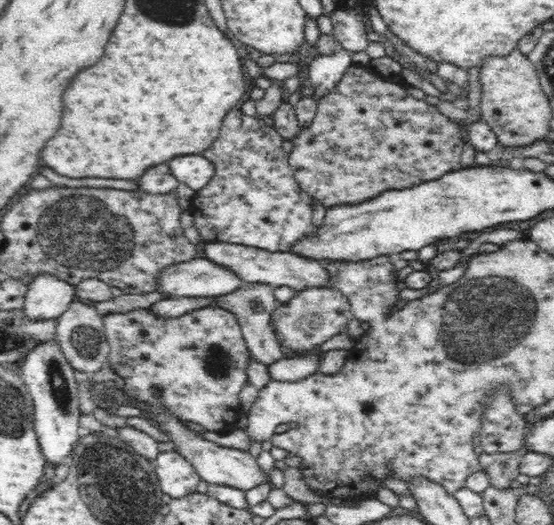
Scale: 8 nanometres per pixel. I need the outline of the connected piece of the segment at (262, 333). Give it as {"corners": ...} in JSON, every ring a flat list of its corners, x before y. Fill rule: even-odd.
{"corners":[[243,283,236,292,221,296,217,299,217,303,215,303,215,306,233,313,238,318,238,324,242,329,242,334,251,352,251,356,266,366,288,356,283,347,278,344,275,331,273,331,273,326,271,326,270,318,277,307,274,288,274,286,265,284]]}

